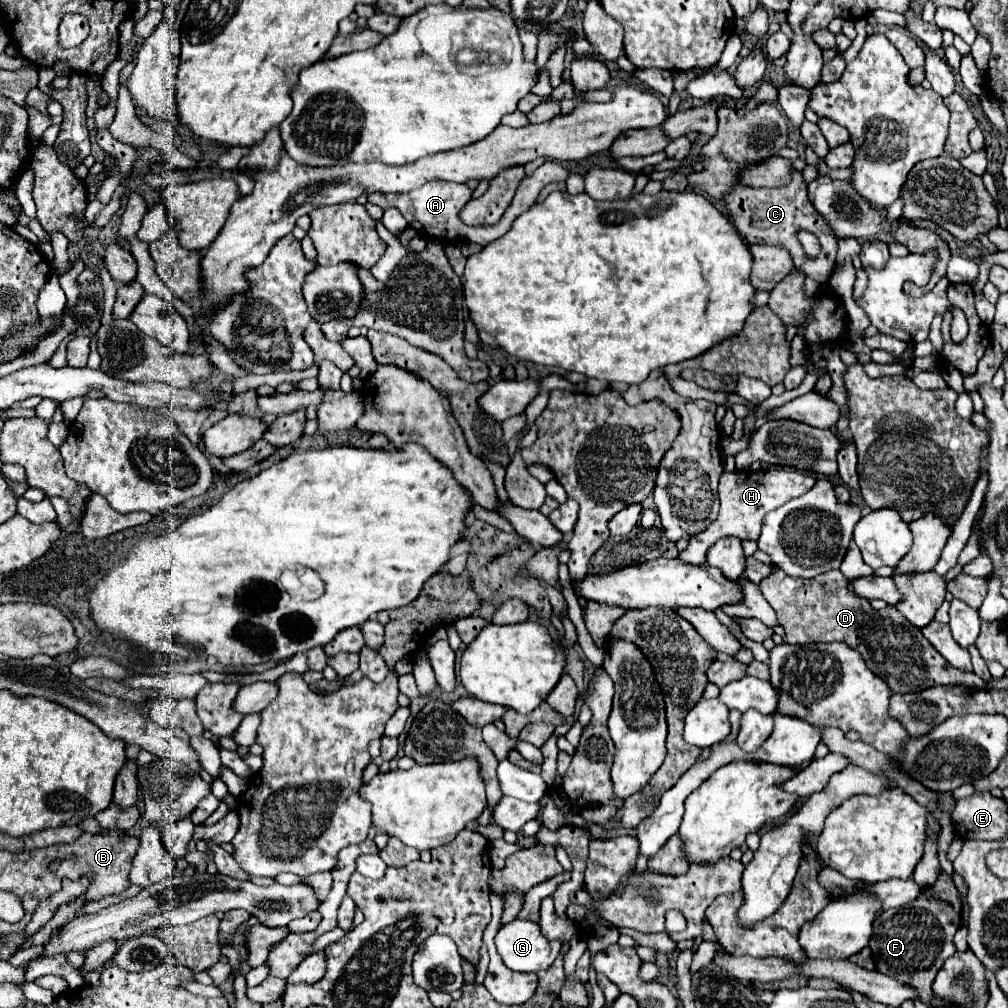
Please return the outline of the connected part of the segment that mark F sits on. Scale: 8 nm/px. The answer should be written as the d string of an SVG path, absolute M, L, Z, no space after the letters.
M941 871L935 885L925 887L919 899L897 907L881 911L873 923L873 935L869 941L869 949L873 953L873 961L879 973L899 979L909 987L915 987L919 1001L931 1003L933 999L933 979L937 971L943 967L945 959L955 953L953 935L961 925L961 899L953 885L953 879Z

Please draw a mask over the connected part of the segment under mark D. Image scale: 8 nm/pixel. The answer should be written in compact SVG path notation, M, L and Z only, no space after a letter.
M773 567L771 575L759 583L763 597L777 611L779 625L785 629L787 643L847 643L859 651L867 667L881 677L893 693L919 693L935 685L965 685L987 689L971 671L961 671L949 665L939 651L923 637L921 629L907 623L907 619L893 607L875 611L869 601L847 591L847 579L841 571L829 571L813 579L799 579Z

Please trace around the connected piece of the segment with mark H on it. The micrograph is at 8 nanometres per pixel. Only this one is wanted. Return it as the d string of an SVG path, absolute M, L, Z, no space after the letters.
M761 469L761 471L737 471L737 473L723 473L719 481L719 499L721 509L717 519L699 535L689 539L689 547L685 551L679 551L679 557L683 563L689 565L703 565L707 549L725 535L735 535L739 539L753 539L757 541L761 533L761 521L763 517L785 505L787 501L807 493L815 485L815 477L810 472L785 469Z

